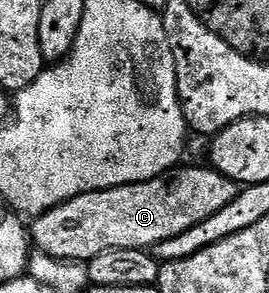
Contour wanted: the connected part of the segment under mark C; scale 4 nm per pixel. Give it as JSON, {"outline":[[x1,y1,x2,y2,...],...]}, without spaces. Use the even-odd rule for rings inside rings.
{"outline":[[184,166,174,168,169,173,161,174,146,182,136,182,126,186,80,194,47,212,43,212,39,217,32,219,32,245,37,250,47,252,47,256,87,264,92,258,103,252,149,250,163,244,163,240,171,240,171,236,179,236,179,232,187,232,187,228,195,228,195,224,203,224,203,220,215,216,215,212,227,208,227,204,231,204,231,200,235,200,235,196,239,193,238,183,212,168,200,170,197,166]]}

